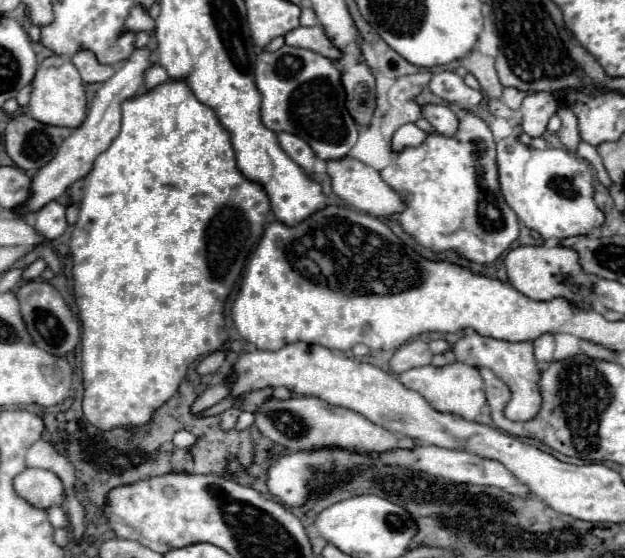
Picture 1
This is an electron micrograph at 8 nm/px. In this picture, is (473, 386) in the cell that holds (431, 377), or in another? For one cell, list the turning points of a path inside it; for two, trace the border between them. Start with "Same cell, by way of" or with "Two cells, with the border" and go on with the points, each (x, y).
Same cell, by way of (452, 386)

